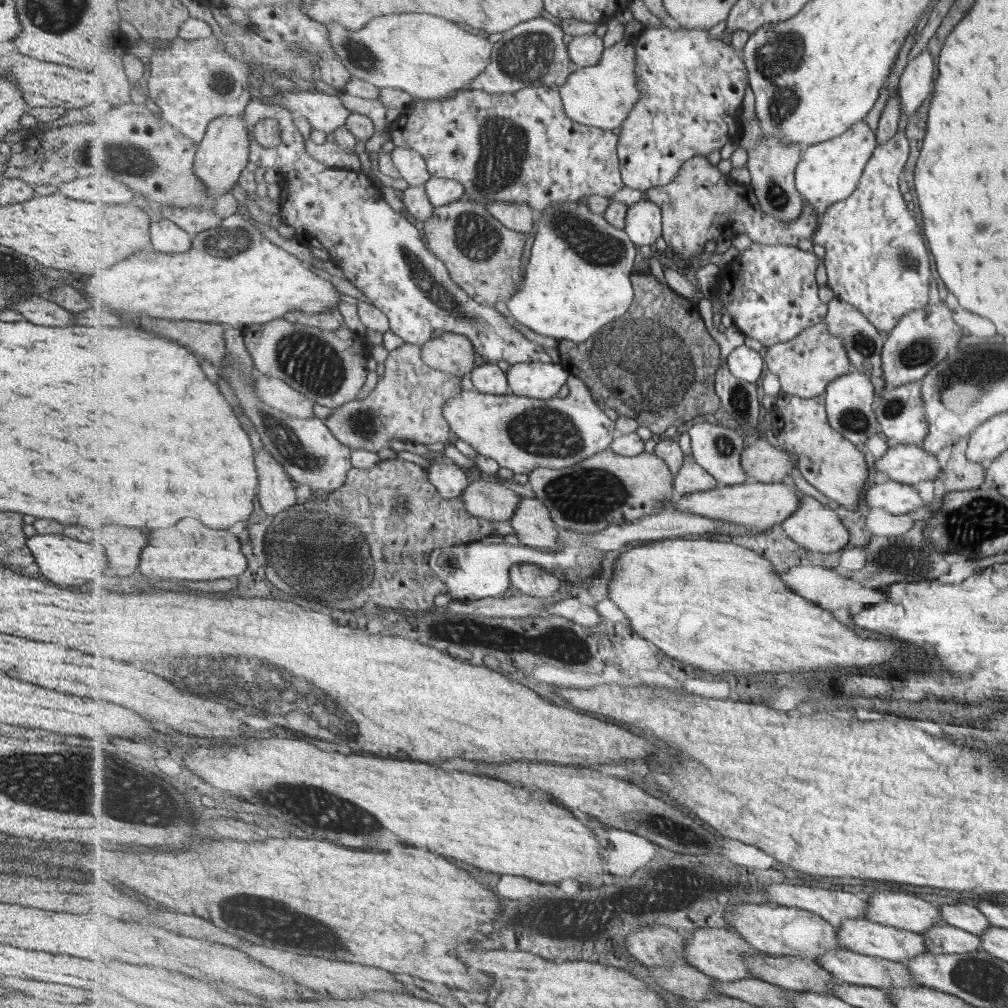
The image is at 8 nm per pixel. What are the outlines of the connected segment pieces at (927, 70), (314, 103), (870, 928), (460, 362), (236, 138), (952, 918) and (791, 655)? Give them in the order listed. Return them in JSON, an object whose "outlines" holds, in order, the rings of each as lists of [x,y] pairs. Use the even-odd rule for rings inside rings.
{"outlines":[[[[925,51],[906,65],[900,77],[901,109],[910,119],[931,96],[935,88],[935,58]]],[[[287,90],[281,92],[277,100],[269,101],[269,104],[286,107],[292,115],[307,119],[311,128],[325,133],[345,125],[352,114],[343,106],[341,98],[317,90]]],[[[867,918],[844,920],[843,924],[838,927],[838,934],[836,935],[841,941],[842,948],[867,956],[885,957],[898,963],[913,960],[929,951],[926,945],[926,936],[922,933],[879,924]]],[[[444,332],[440,338],[433,337],[422,347],[425,364],[458,377],[473,372],[476,353],[473,341],[457,333]]],[[[244,113],[239,116],[221,116],[210,122],[194,160],[195,174],[207,185],[210,195],[221,198],[239,182],[239,176],[251,164],[251,129],[247,128]]],[[[956,903],[955,905],[943,904],[938,907],[941,918],[945,924],[970,932],[983,934],[989,927],[987,917],[975,906]]],[[[712,537],[710,539],[691,538],[690,540],[673,539],[661,540],[661,542],[651,542],[651,544],[643,544],[639,548],[633,548],[629,552],[622,553],[615,561],[614,572],[611,582],[608,584],[608,597],[621,608],[627,618],[631,620],[633,630],[647,640],[653,642],[665,650],[669,656],[683,660],[685,664],[691,666],[699,666],[703,670],[709,672],[743,672],[743,674],[753,674],[753,672],[821,672],[821,670],[829,670],[831,666],[835,670],[849,670],[851,672],[869,673],[873,666],[883,666],[889,664],[893,660],[897,660],[897,654],[905,654],[905,646],[901,646],[901,642],[891,642],[891,640],[865,640],[859,634],[855,634],[853,630],[849,630],[845,624],[841,624],[829,610],[823,610],[819,606],[815,606],[811,600],[795,594],[795,590],[787,588],[787,583],[781,578],[782,574],[777,574],[773,564],[759,556],[757,552],[753,552],[750,547],[743,547],[736,543],[729,542],[727,539]]]]}

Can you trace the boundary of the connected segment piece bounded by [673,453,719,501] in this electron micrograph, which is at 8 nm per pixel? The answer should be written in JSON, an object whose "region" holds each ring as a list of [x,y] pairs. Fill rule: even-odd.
{"region":[[[693,453],[684,457],[682,469],[674,480],[673,499],[681,500],[694,492],[708,491],[719,486],[719,481],[705,470],[695,459]]]}

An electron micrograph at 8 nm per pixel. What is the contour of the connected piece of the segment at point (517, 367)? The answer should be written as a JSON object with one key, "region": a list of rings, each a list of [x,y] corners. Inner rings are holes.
{"region":[[[533,362],[511,365],[507,373],[511,394],[549,400],[567,384],[571,370],[565,364]]]}

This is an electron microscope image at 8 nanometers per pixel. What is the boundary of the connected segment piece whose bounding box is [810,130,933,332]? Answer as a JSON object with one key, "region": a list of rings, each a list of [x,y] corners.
{"region":[[[906,130],[899,132],[889,143],[877,144],[872,159],[864,170],[858,189],[848,199],[833,205],[820,219],[820,226],[810,244],[825,246],[824,264],[828,272],[828,284],[836,298],[854,304],[881,331],[891,332],[900,320],[917,308],[925,308],[929,302],[931,258],[925,246],[926,237],[919,224],[913,221],[910,204],[905,202],[899,179],[912,154],[912,142]]]}

